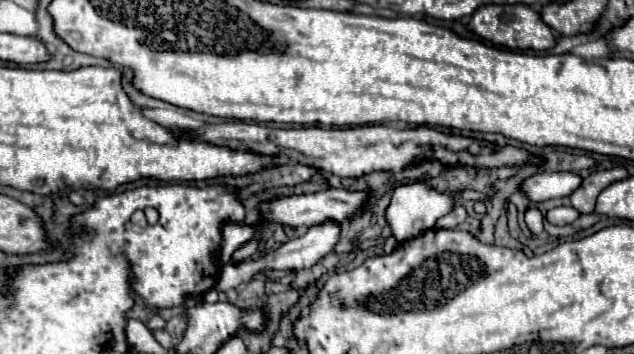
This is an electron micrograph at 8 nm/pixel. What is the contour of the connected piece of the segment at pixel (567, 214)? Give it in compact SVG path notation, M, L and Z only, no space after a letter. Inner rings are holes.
M559 206L559 208L551 208L547 212L547 220L551 224L557 224L557 226L563 226L563 224L571 224L573 220L579 218L579 212L571 206Z

